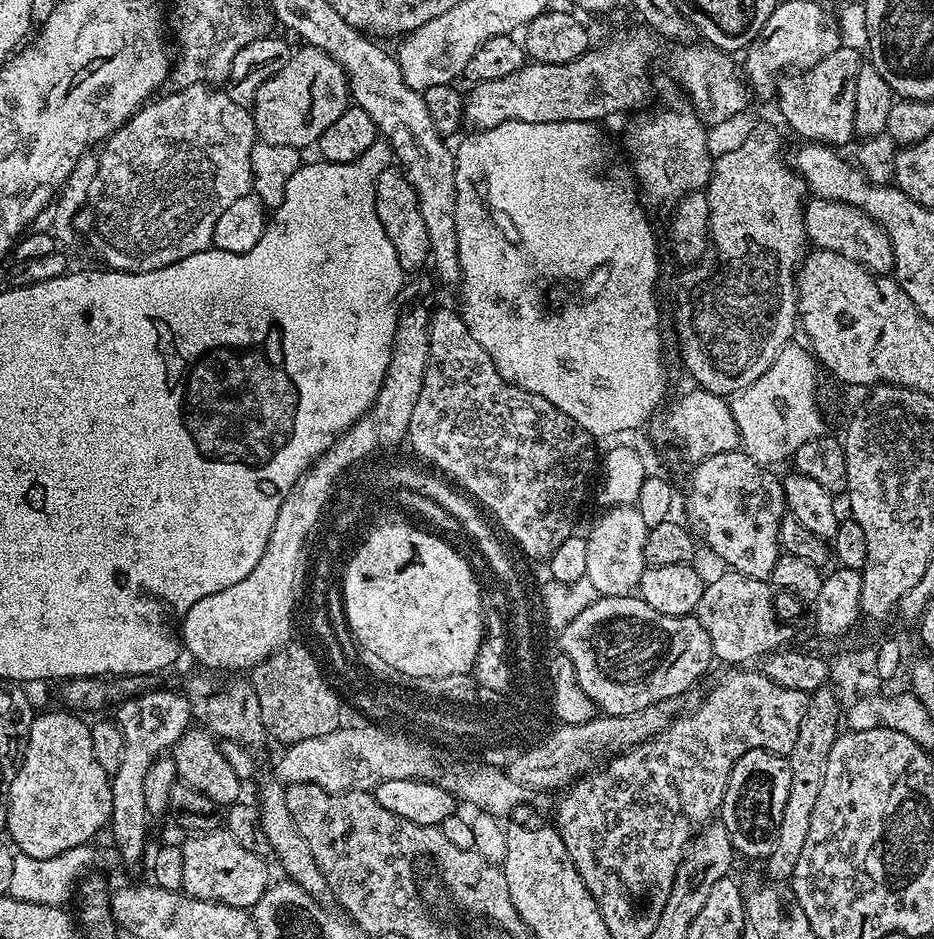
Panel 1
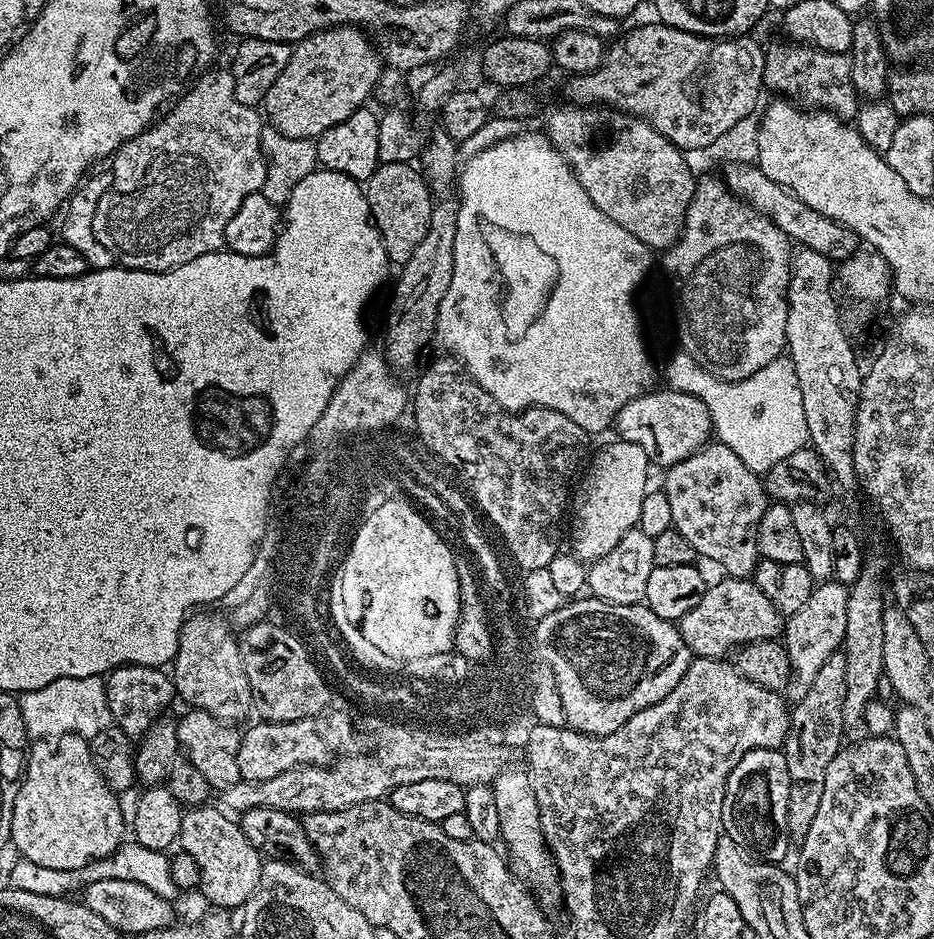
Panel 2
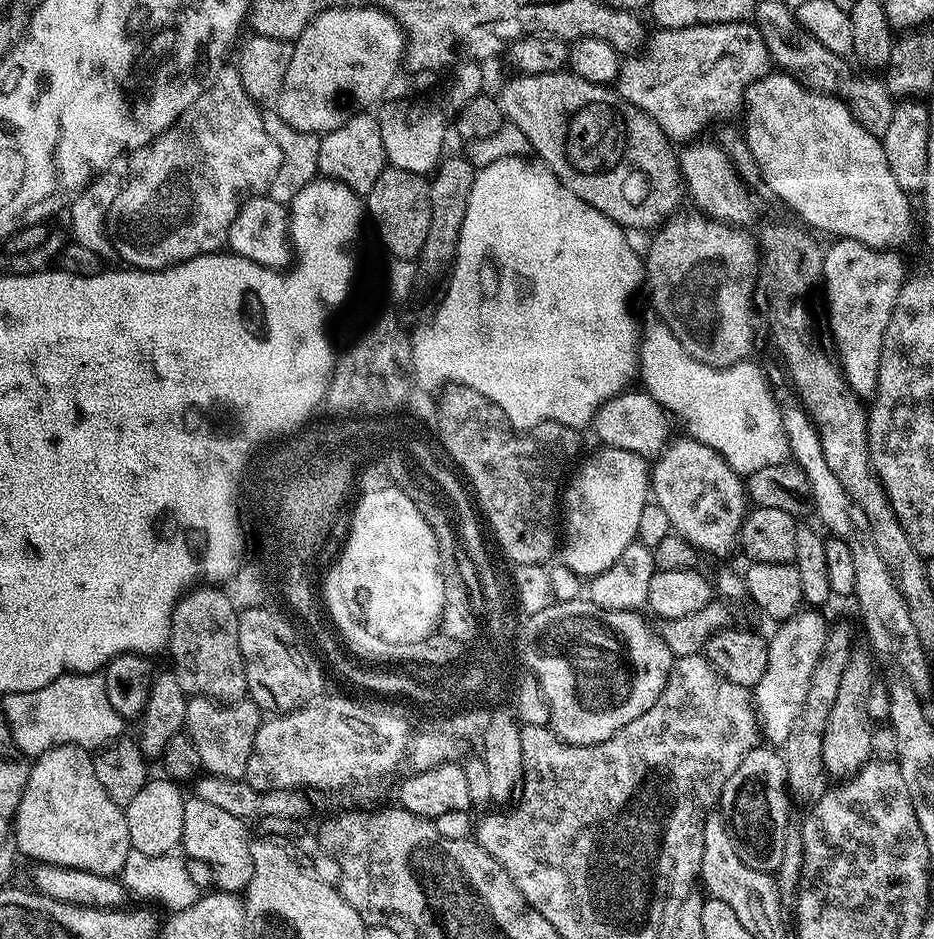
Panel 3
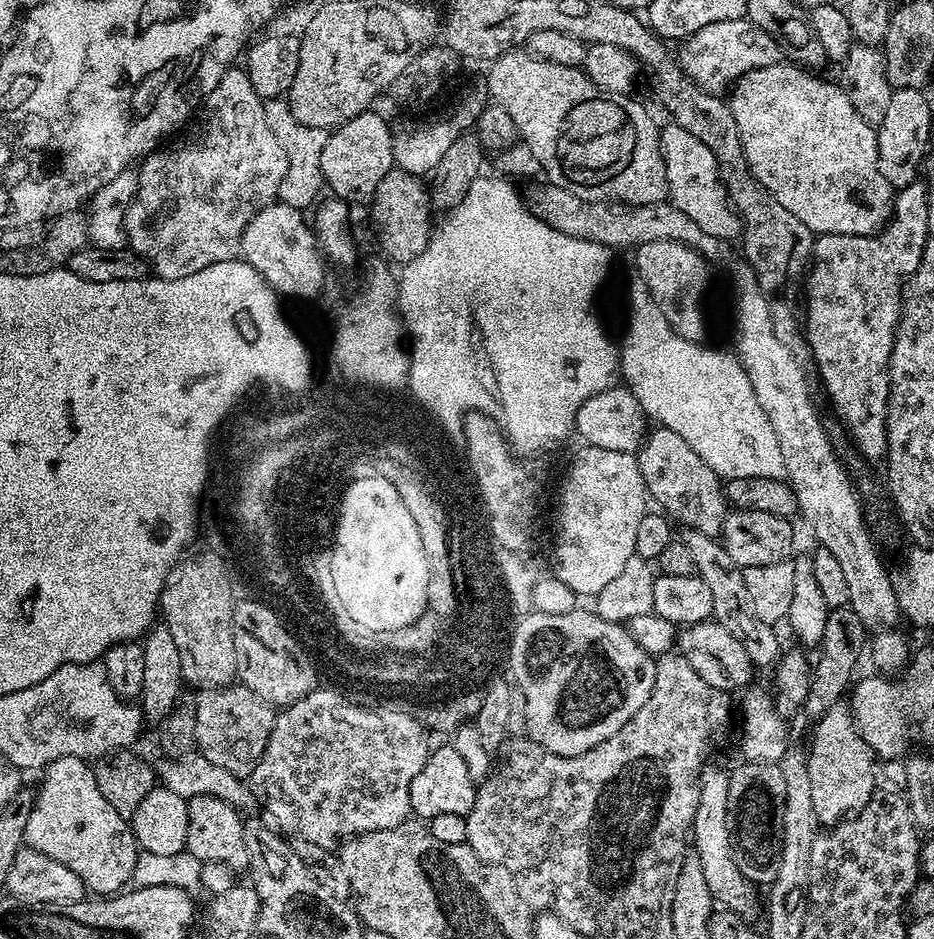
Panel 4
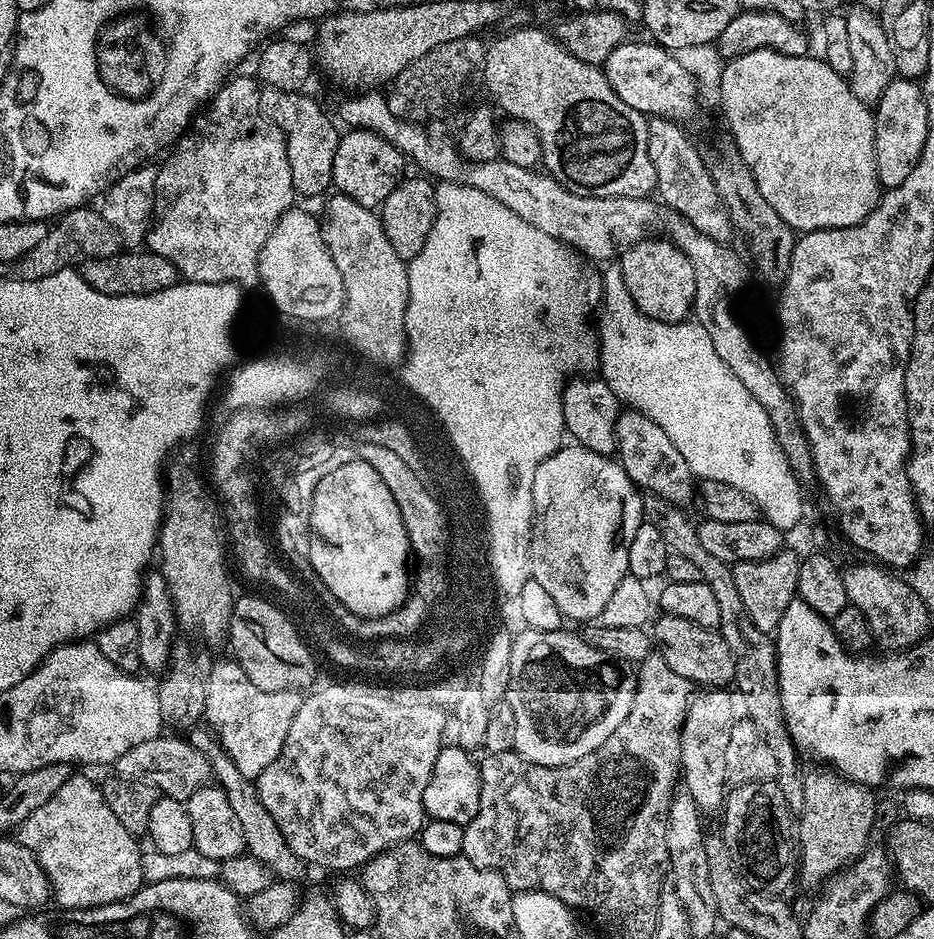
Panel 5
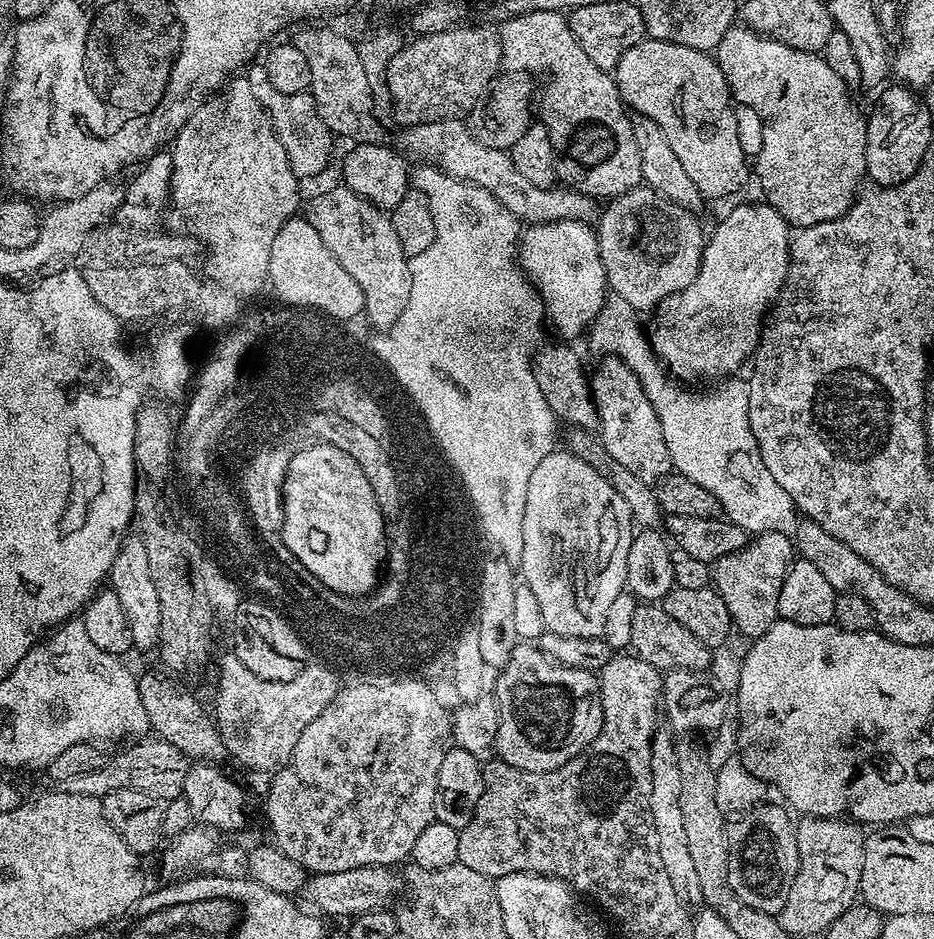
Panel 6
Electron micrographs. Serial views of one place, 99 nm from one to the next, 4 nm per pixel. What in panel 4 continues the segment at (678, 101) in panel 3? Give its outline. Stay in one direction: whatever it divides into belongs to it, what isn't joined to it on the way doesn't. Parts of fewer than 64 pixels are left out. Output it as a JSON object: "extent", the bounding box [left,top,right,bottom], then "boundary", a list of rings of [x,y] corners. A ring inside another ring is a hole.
{"extent":[678,18,782,94],"boundary":[[[746,18],[730,22],[710,22],[710,26],[702,26],[702,30],[689,36],[679,45],[679,48],[678,59],[681,70],[698,87],[717,94],[731,89],[747,72],[774,66],[782,60],[776,37],[766,34],[766,30],[754,26]]]}

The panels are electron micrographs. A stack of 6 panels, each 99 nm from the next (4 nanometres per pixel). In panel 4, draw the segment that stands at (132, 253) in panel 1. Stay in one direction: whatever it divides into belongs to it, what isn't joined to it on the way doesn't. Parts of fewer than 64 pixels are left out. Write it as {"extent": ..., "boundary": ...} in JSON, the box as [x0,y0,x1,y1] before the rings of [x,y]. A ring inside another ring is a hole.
{"extent":[124,66,286,280],"boundary":[[[233,66],[228,69],[226,74],[222,74],[222,82],[218,82],[216,89],[205,96],[203,104],[195,113],[190,124],[191,128],[192,141],[189,144],[184,144],[181,148],[161,147],[159,150],[147,153],[139,161],[138,194],[134,198],[134,202],[130,202],[124,219],[124,239],[127,247],[135,252],[141,260],[151,265],[155,275],[162,280],[186,278],[186,274],[198,274],[198,270],[206,270],[206,266],[214,266],[214,262],[237,259],[240,239],[250,222],[250,218],[254,214],[258,214],[258,210],[262,210],[267,204],[273,203],[279,197],[282,178],[286,178],[286,150],[282,150],[282,142],[278,142],[278,138],[274,138],[274,130],[270,130],[269,124],[266,123],[264,101],[250,86],[250,78],[243,67]]]}

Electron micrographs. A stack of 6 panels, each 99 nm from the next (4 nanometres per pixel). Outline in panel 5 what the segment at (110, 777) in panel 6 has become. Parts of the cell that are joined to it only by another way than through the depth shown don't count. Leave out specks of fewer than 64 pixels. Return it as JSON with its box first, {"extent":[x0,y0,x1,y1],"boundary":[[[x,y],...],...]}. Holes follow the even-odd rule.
{"extent":[114,734,213,802],"boundary":[[[161,734],[150,738],[150,742],[141,742],[138,746],[130,746],[122,758],[118,758],[114,771],[124,782],[135,782],[137,785],[154,787],[172,799],[187,802],[194,790],[205,787],[213,779],[210,762],[198,750],[194,750],[187,739],[176,734]]]}

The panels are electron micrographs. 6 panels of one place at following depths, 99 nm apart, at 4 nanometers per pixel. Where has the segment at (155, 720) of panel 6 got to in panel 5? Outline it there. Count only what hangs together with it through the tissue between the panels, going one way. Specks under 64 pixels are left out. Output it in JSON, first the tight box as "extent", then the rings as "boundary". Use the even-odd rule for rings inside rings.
{"extent":[186,726,302,882],"boundary":[[[197,726],[191,729],[186,739],[189,744],[192,744],[194,750],[198,750],[198,754],[208,759],[215,783],[224,789],[226,798],[230,798],[230,807],[234,809],[238,823],[242,825],[247,855],[264,864],[273,877],[284,882],[296,882],[300,876],[302,861],[296,857],[294,850],[290,850],[290,846],[286,846],[286,838],[282,838],[282,830],[278,830],[278,822],[274,822],[270,810],[266,810],[266,806],[262,806],[262,798],[258,798],[255,783],[249,776],[238,771],[238,766],[234,766],[234,762],[230,762],[224,747],[216,741],[216,737],[207,727]]]}

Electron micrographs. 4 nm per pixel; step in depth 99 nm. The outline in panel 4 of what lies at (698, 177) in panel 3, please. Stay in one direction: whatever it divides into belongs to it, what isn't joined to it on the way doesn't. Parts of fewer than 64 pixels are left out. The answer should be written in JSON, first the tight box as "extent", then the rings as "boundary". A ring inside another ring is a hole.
{"extent":[660,122,742,242],"boundary":[[[668,122],[660,128],[660,149],[666,166],[666,182],[668,183],[668,200],[694,226],[698,226],[706,234],[710,234],[716,240],[729,242],[739,241],[742,236],[740,215],[732,207],[728,199],[728,192],[720,181],[720,171],[716,165],[716,159],[711,150],[702,146],[694,134],[682,130],[682,126]]]}

